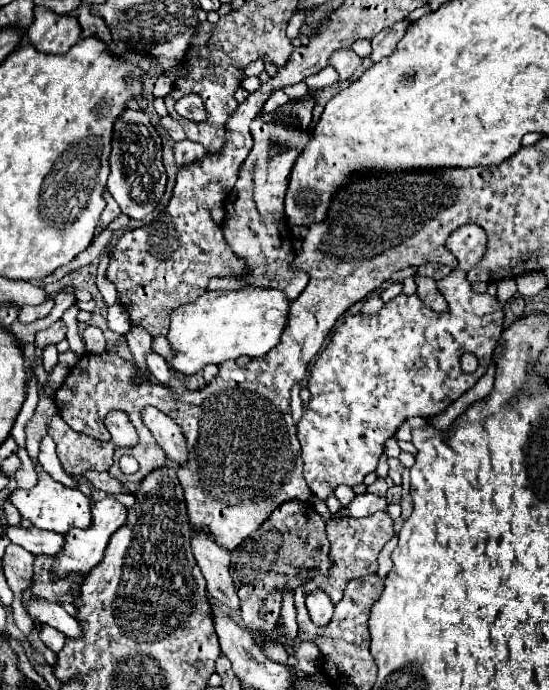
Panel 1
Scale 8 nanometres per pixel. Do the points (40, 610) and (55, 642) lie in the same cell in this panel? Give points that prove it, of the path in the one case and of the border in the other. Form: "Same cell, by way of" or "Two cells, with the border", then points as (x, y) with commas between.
Two cells, with the border (42, 626), (50, 625), (51, 627), (54, 627), (57, 631), (63, 633), (63, 635), (66, 635), (68, 638)

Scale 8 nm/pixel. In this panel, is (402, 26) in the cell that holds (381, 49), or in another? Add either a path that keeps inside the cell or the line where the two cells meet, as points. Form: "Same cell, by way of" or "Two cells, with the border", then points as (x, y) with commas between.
Same cell, by way of (393, 38)

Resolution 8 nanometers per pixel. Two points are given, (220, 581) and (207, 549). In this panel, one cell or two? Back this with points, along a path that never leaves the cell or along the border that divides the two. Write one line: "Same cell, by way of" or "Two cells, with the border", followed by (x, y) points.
Same cell, by way of (218, 580), (214, 563)

